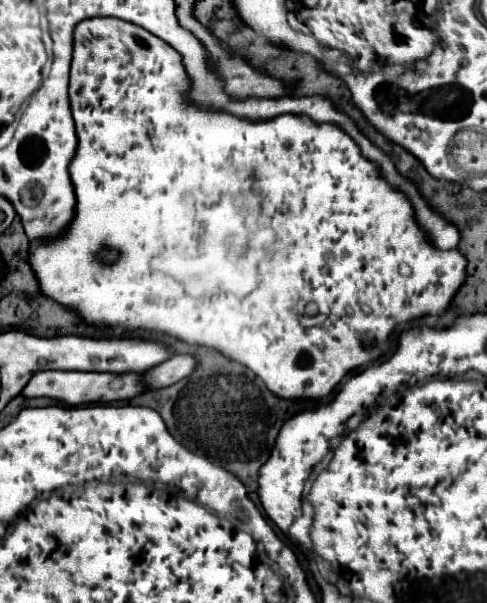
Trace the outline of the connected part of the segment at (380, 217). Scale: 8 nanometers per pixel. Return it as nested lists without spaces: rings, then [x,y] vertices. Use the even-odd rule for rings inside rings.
[[[114,17],[88,19],[76,27],[70,69],[70,107],[78,133],[76,159],[70,169],[76,193],[76,215],[70,233],[52,245],[48,241],[30,243],[30,265],[38,277],[42,293],[74,309],[88,323],[110,327],[124,325],[126,329],[146,327],[170,333],[188,343],[216,347],[226,357],[254,369],[270,391],[286,399],[320,399],[328,395],[348,371],[378,359],[386,351],[394,327],[420,315],[438,315],[448,307],[458,285],[462,285],[466,259],[456,249],[438,251],[428,243],[414,221],[406,197],[380,177],[378,167],[360,155],[358,145],[342,129],[330,123],[314,125],[310,119],[296,115],[282,115],[262,125],[254,125],[234,115],[198,109],[184,99],[186,91],[188,79],[180,55],[146,29]],[[251,194],[257,199],[250,199],[248,195]],[[255,204],[260,206],[257,221]],[[104,247],[120,251],[120,259],[112,265],[98,263],[96,253]]]

